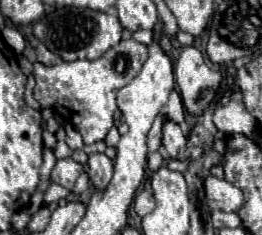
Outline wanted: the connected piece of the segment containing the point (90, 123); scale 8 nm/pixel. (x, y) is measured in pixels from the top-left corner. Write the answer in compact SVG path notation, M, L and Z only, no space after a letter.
M124 37L118 45L114 45L108 55L96 61L62 61L54 67L46 67L42 63L34 63L34 99L40 107L50 107L56 113L68 113L72 117L72 125L80 131L86 145L106 139L108 131L114 125L114 111L116 111L116 93L124 85L128 85L142 69L148 57L148 47L134 41L132 37Z

